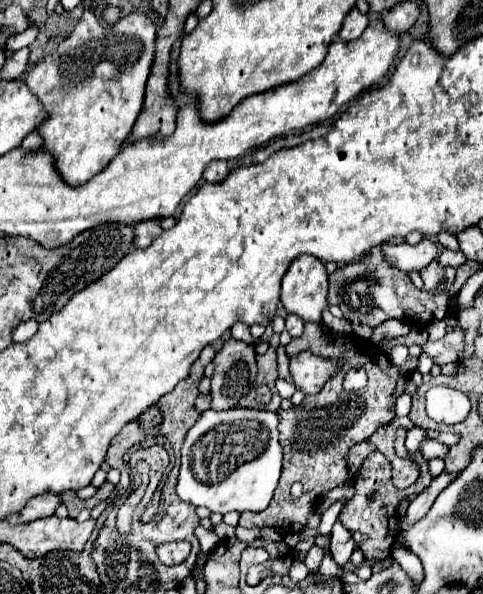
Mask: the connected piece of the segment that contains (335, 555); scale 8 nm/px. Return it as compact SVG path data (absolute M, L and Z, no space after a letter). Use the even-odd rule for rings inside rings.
M340 521L334 523L330 535L332 535L332 539L330 539L332 559L342 567L342 565L350 559L350 555L352 555L352 551L354 551L356 545L354 545L354 541L352 541L350 531L348 531Z

